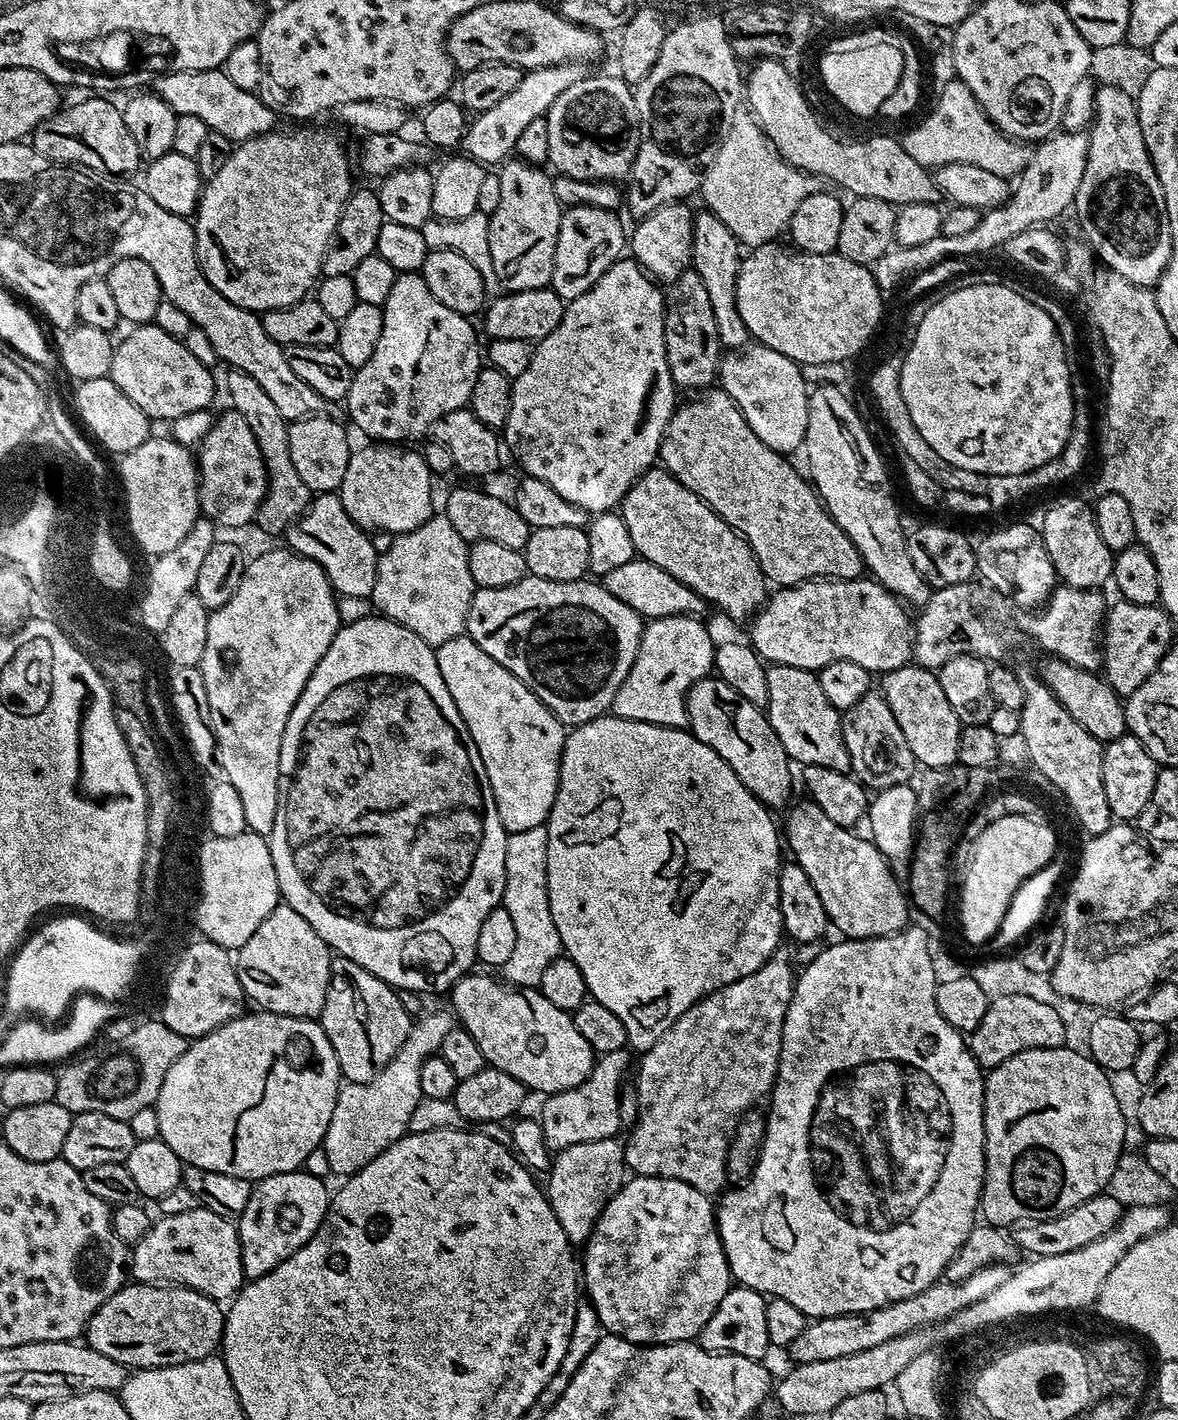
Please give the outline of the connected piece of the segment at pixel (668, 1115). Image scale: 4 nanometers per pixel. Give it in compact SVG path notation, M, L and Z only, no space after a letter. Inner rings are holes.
M784 950L777 951L776 955L762 965L754 974L746 978L738 978L730 986L722 986L717 992L712 992L704 1000L698 1001L682 1018L654 1042L649 1052L643 1053L640 1064L640 1077L636 1080L636 1104L640 1107L640 1113L636 1116L636 1125L632 1128L632 1137L627 1137L624 1146L625 1165L638 1176L661 1176L662 1178L674 1178L678 1182L686 1182L686 1186L694 1186L694 1190L704 1192L709 1198L723 1193L726 1188L728 1175L726 1174L726 1158L728 1157L728 1142L730 1139L730 1125L745 1112L755 1109L760 1099L771 1093L772 1086L776 1082L776 1071L780 1065L780 1047L782 1046L782 1026L786 1018L786 1010L790 1006L792 992L796 988L797 973L794 971L793 961L789 953Z

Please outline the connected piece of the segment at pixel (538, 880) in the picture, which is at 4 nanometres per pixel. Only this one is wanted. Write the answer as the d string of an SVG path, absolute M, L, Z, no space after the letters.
M544 824L534 826L530 830L518 830L509 835L506 842L506 886L504 887L502 907L510 914L511 920L514 921L514 930L518 933L514 950L502 969L503 979L509 984L515 984L517 988L539 989L546 966L550 966L550 962L554 962L554 958L558 958L562 954L562 938L558 938L558 926L554 926L554 914L550 914L548 830Z

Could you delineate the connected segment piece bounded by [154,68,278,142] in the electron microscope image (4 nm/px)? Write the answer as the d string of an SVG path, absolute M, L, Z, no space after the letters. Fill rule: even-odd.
M220 68L161 72L155 80L156 95L163 98L177 116L194 114L194 118L202 118L202 122L206 122L209 132L226 134L226 138L233 142L261 136L263 132L271 132L277 127L277 113L266 106L266 102L262 102L255 91L230 82Z

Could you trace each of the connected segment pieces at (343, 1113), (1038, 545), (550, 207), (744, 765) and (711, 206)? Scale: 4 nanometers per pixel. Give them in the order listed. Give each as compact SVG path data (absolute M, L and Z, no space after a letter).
M448 1010L432 1012L421 1020L417 1019L406 1034L406 1042L402 1042L398 1054L394 1054L382 1071L370 1078L370 1082L341 1083L338 1098L334 1102L334 1114L330 1114L330 1126L322 1145L333 1177L347 1178L360 1172L413 1127L412 1119L422 1105L422 1086L418 1079L422 1062L439 1053L442 1038L450 1034L453 1026L454 1016Z
M1008 524L989 536L984 536L975 545L976 571L992 588L1009 596L1020 608L1036 608L1048 603L1058 587L1056 571L1046 554L1044 540L1035 527L1028 524Z
M523 158L509 159L499 169L502 202L488 217L489 246L494 273L510 292L538 290L552 283L562 205L554 194L552 176L544 170Z
M705 678L689 690L688 728L693 736L706 742L710 750L724 759L730 770L738 774L746 790L761 800L766 809L777 810L793 799L793 765L782 742L778 742L778 734L774 734L774 726L770 726L762 709L746 702L746 698L742 698L742 694L738 694L738 690L730 687L725 680Z
M737 111L724 133L720 148L704 173L702 197L707 211L713 212L749 249L770 244L788 227L798 202L817 191L818 180L792 164L787 164L766 139L751 111Z

